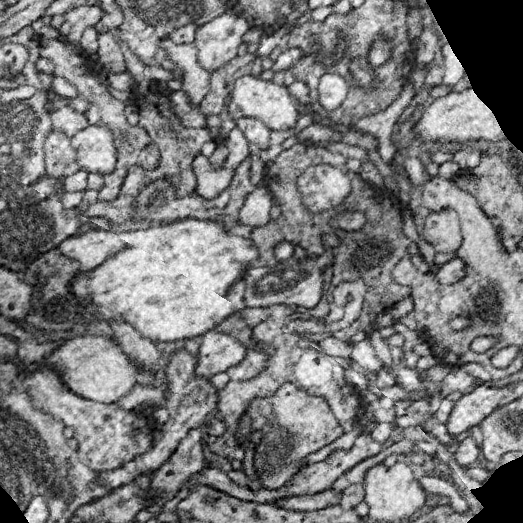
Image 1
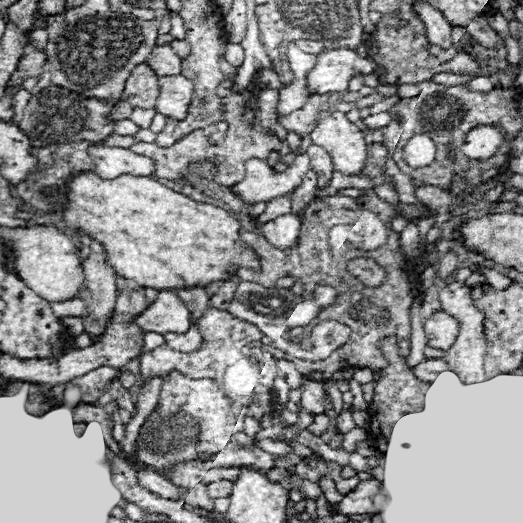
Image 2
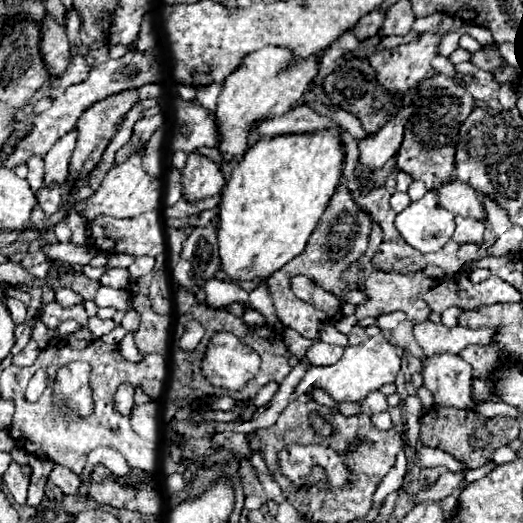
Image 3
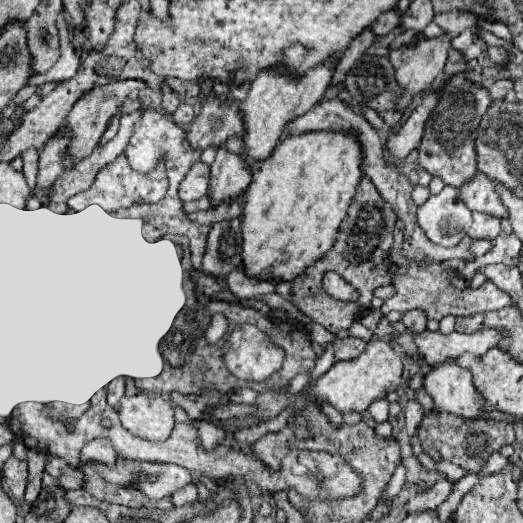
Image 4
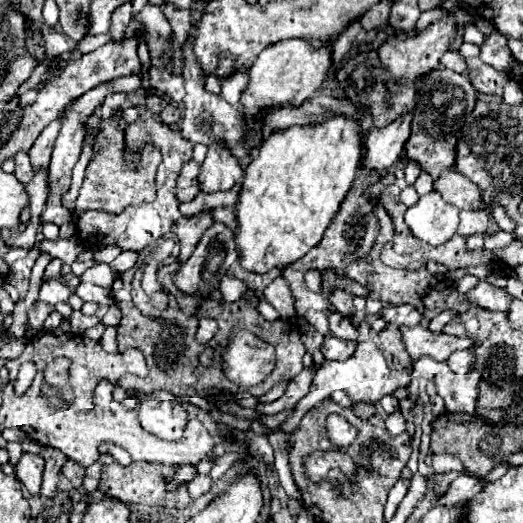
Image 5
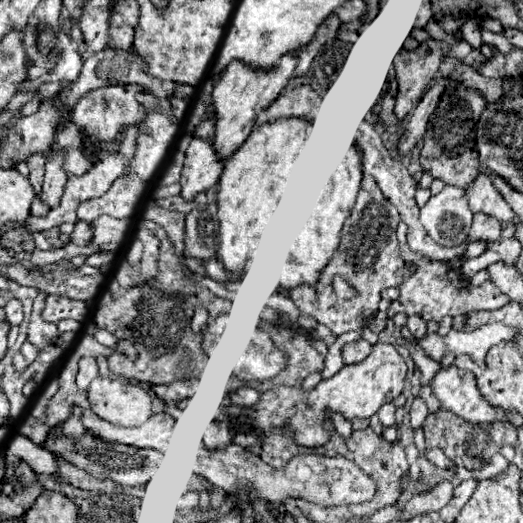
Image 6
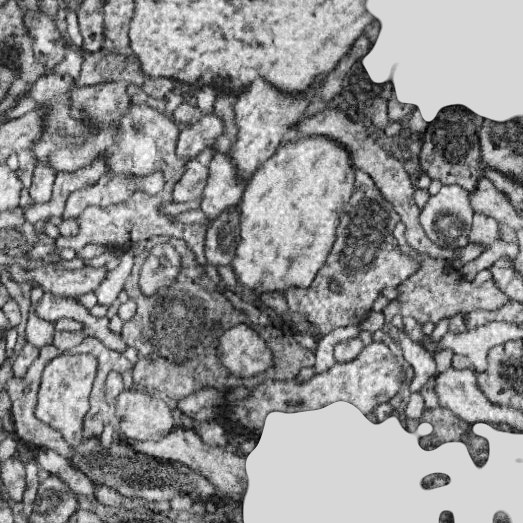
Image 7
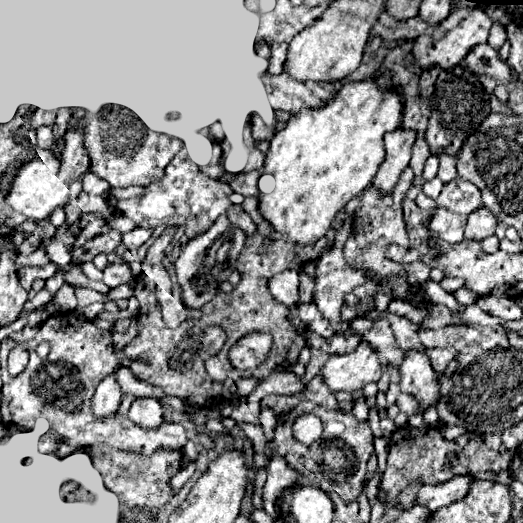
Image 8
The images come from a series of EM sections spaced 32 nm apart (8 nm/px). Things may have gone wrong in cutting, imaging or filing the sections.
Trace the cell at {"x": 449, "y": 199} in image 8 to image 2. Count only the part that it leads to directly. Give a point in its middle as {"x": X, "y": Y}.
{"x": 142, "y": 90}

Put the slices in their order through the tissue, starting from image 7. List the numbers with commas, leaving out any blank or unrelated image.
7, 6, 4, 3, 5, 1, 2, 8

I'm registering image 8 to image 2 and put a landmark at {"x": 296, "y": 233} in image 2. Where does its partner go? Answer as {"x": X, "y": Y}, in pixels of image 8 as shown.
{"x": 276, "y": 301}

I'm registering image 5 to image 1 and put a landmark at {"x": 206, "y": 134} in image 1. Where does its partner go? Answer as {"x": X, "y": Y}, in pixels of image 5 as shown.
{"x": 369, "y": 310}

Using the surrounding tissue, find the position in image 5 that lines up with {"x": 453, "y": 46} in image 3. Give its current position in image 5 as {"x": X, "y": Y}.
{"x": 459, "y": 41}

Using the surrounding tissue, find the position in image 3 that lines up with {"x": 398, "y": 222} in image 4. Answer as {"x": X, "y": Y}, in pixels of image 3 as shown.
{"x": 375, "y": 228}

